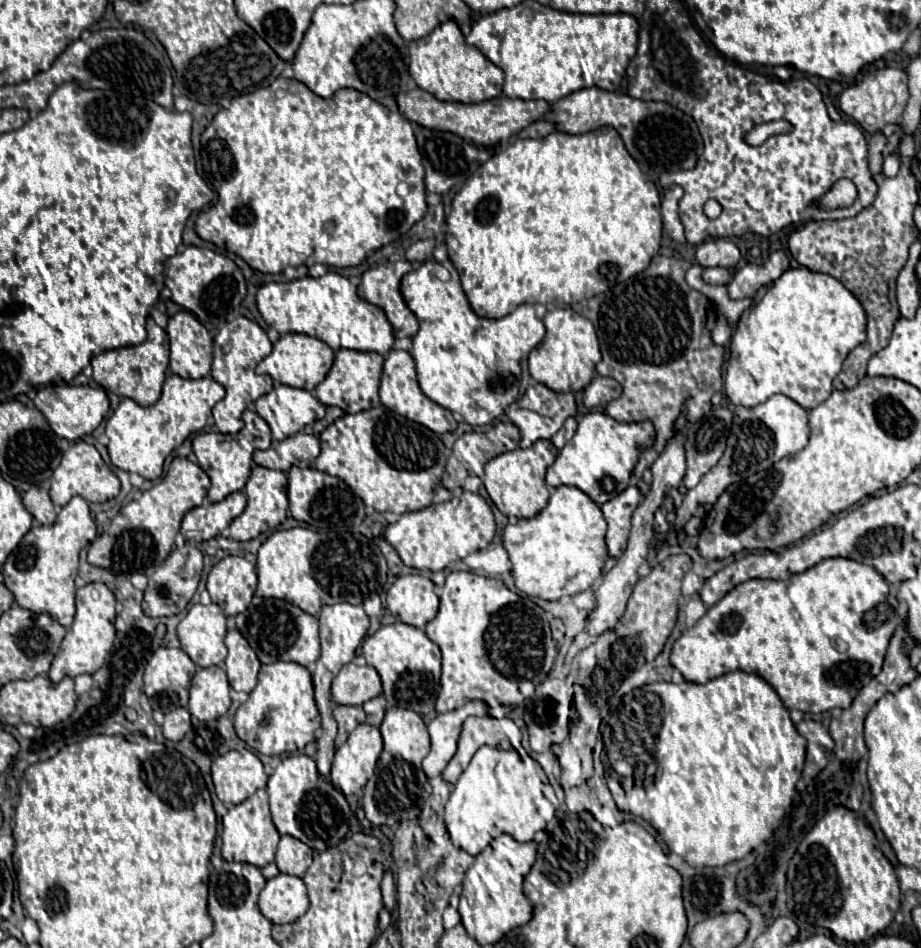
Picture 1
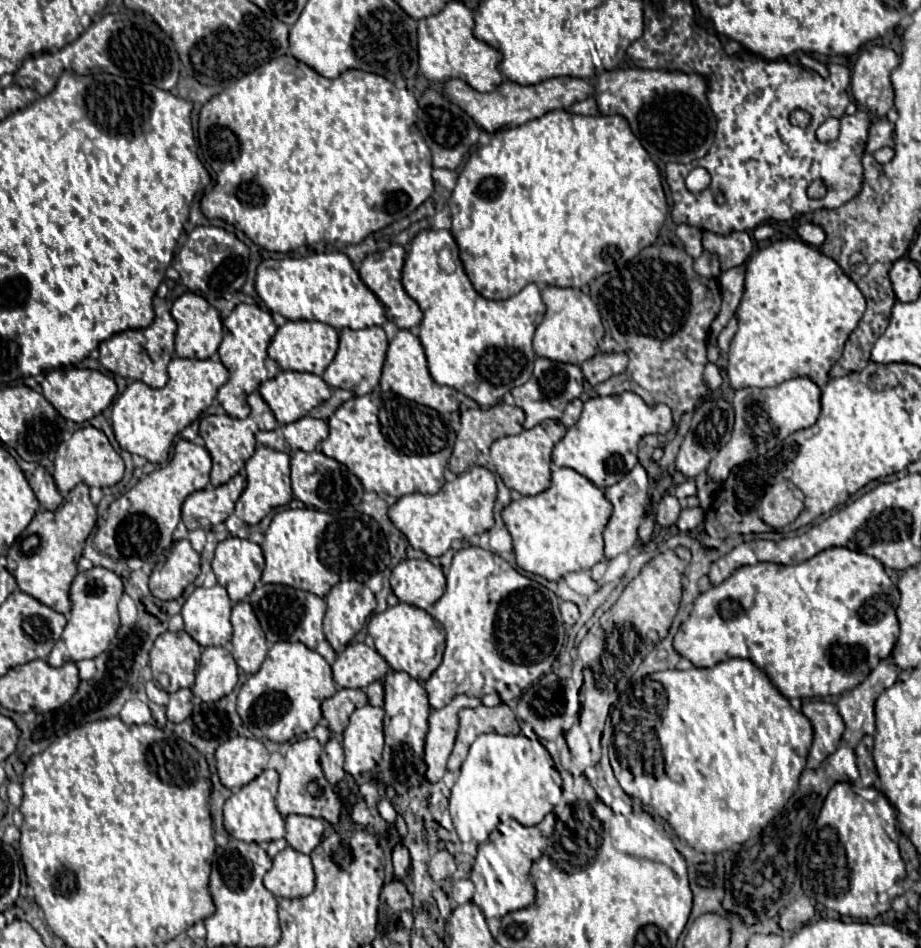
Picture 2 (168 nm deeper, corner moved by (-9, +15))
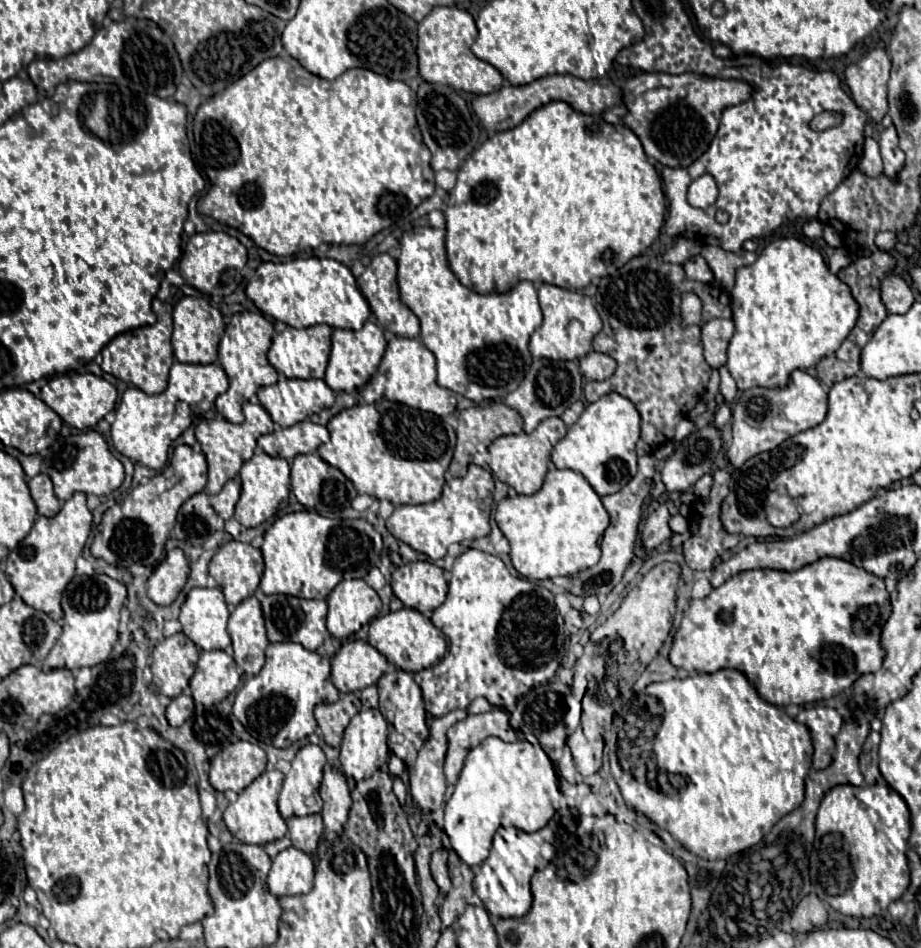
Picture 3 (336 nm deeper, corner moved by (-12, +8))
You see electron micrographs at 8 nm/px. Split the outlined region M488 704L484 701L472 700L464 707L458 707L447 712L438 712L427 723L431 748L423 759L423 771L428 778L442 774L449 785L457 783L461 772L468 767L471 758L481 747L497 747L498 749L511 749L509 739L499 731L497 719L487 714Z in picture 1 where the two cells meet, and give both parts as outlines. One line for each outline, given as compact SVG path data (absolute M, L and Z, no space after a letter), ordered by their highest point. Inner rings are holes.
M472 700L464 707L436 713L427 723L431 748L423 759L422 767L428 778L442 774L455 755L463 722L471 716L484 717L487 709L488 704L484 701Z
M486 714L484 717L471 716L463 722L458 749L442 772L442 778L446 783L455 785L461 772L468 767L473 755L484 746L511 749L511 743L499 731L495 717Z

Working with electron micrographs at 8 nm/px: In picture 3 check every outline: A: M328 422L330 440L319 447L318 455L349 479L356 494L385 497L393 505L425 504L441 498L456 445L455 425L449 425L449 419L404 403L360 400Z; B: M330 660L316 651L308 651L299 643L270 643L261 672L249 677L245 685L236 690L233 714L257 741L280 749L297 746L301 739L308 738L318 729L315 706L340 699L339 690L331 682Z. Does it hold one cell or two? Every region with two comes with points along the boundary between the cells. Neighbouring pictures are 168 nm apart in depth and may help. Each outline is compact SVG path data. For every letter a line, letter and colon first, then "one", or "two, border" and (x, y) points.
A: one
B: one

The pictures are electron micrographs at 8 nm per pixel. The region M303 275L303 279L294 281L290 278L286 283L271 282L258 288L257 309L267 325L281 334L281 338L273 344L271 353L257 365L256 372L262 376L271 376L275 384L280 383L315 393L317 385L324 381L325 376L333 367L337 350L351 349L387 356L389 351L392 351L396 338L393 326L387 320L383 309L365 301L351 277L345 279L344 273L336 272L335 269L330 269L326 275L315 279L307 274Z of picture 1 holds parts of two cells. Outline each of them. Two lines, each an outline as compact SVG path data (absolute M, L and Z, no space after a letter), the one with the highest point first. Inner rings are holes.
M330 269L326 275L315 279L307 274L303 275L303 279L295 279L294 281L293 278L290 278L286 283L271 282L258 288L256 296L257 309L259 309L258 311L267 322L267 325L277 330L281 335L299 333L321 339L335 351L351 349L362 352L375 352L382 356L387 356L389 351L392 351L393 343L396 340L393 326L387 320L381 307L368 303L360 296L358 286L352 282L351 277L345 279L343 277L344 273L336 272L335 269Z
M289 333L281 335L281 338L273 344L273 350L265 359L260 361L256 367L256 372L262 376L271 376L275 384L280 383L315 393L317 385L324 381L325 376L333 367L335 353L336 351L321 339L305 334Z

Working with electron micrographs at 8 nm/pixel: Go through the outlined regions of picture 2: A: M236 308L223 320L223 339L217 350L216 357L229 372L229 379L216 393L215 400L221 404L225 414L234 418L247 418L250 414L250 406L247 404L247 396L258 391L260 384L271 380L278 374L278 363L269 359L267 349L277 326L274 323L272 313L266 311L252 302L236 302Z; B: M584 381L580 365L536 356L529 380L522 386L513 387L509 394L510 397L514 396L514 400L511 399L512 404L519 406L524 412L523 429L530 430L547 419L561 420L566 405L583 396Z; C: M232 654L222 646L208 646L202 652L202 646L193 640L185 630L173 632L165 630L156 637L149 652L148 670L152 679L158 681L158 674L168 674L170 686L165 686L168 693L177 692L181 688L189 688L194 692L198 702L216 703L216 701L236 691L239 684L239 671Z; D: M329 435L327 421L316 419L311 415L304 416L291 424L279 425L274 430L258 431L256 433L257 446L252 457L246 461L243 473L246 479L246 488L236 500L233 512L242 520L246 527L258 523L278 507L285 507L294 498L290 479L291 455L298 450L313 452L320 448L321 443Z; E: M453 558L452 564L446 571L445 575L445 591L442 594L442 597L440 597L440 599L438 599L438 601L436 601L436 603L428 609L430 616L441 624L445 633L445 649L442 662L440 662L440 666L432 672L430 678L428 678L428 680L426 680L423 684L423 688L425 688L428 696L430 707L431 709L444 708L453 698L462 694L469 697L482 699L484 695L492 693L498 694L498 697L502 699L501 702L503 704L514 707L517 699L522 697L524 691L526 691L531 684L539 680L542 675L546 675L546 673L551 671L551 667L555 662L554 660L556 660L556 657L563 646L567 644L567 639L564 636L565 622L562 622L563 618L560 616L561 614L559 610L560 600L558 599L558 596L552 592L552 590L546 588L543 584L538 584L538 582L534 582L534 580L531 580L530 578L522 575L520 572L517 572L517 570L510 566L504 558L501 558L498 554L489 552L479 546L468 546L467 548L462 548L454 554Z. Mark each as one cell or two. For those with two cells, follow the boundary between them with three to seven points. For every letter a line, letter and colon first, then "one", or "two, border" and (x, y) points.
A: one
B: one
C: two, border (202, 652), (197, 661), (191, 688)
D: two, border (257, 443), (273, 447), (279, 451), (285, 451), (290, 455)
E: one

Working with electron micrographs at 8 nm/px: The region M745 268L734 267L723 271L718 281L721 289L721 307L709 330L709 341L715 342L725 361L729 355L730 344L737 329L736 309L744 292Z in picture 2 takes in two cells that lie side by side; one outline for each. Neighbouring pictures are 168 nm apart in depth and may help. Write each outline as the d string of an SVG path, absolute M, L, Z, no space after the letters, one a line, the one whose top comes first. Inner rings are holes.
M744 266L730 268L721 273L718 279L721 289L721 307L710 326L708 342L716 342L718 335L729 324L729 320L735 317L744 292L744 277Z
M735 317L729 320L729 324L726 325L726 328L722 330L721 334L718 335L718 339L716 340L716 345L718 347L718 351L721 356L721 360L725 361L729 355L730 344L732 338L734 338L734 334L737 329L737 320Z

